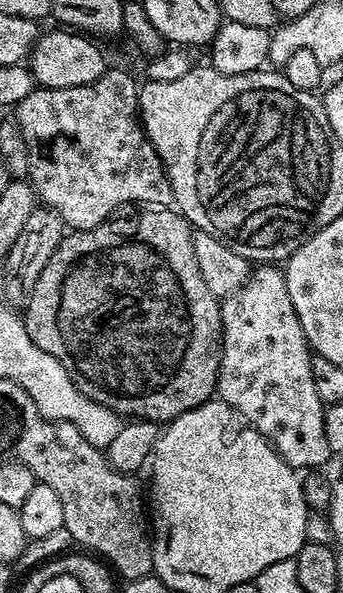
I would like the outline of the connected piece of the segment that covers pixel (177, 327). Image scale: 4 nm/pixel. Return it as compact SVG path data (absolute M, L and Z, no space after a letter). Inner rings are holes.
M175 209L137 211L140 211L137 215L120 213L105 219L97 227L65 234L57 251L41 271L33 291L29 293L22 318L30 341L34 341L38 349L43 349L45 353L50 353L50 357L57 359L62 369L66 369L66 373L74 381L74 385L82 394L90 397L90 401L106 405L121 417L135 417L140 421L148 420L157 425L167 425L182 413L209 402L216 395L216 374L220 372L220 340L224 337L220 316L221 300L214 293L210 293L206 281L202 281L202 273L198 273L198 257L194 257L192 244L192 224Z

